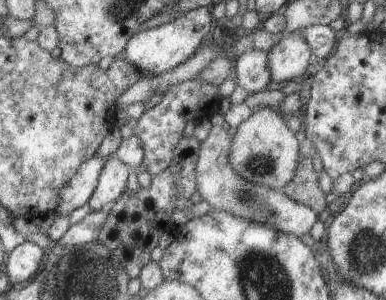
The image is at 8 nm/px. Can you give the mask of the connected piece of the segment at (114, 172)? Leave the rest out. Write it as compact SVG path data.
M113 155L109 156L99 173L94 193L89 199L91 210L102 209L107 202L111 202L125 193L127 178L132 171L133 169L127 163Z

